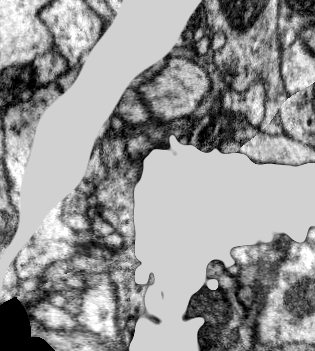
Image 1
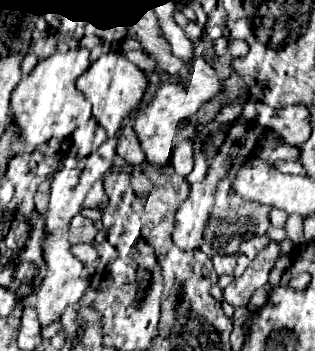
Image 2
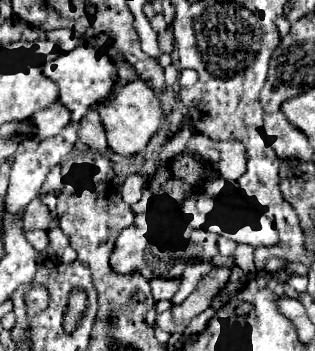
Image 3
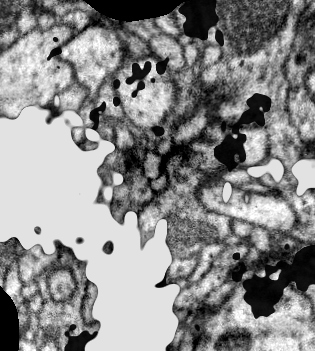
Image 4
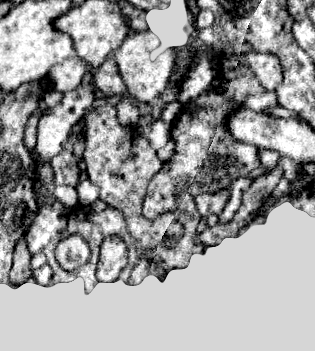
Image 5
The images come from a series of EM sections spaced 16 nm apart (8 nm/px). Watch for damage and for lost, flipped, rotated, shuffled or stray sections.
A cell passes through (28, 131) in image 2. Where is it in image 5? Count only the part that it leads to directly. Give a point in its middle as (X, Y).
(20, 49)

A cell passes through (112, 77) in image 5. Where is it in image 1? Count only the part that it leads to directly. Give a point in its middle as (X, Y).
(129, 109)

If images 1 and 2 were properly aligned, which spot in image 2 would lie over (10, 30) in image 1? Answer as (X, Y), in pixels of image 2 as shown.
(50, 100)

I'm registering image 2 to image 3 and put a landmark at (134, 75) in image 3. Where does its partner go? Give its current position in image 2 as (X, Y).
(165, 80)

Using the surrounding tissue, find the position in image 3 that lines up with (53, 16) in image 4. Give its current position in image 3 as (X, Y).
(37, 31)

